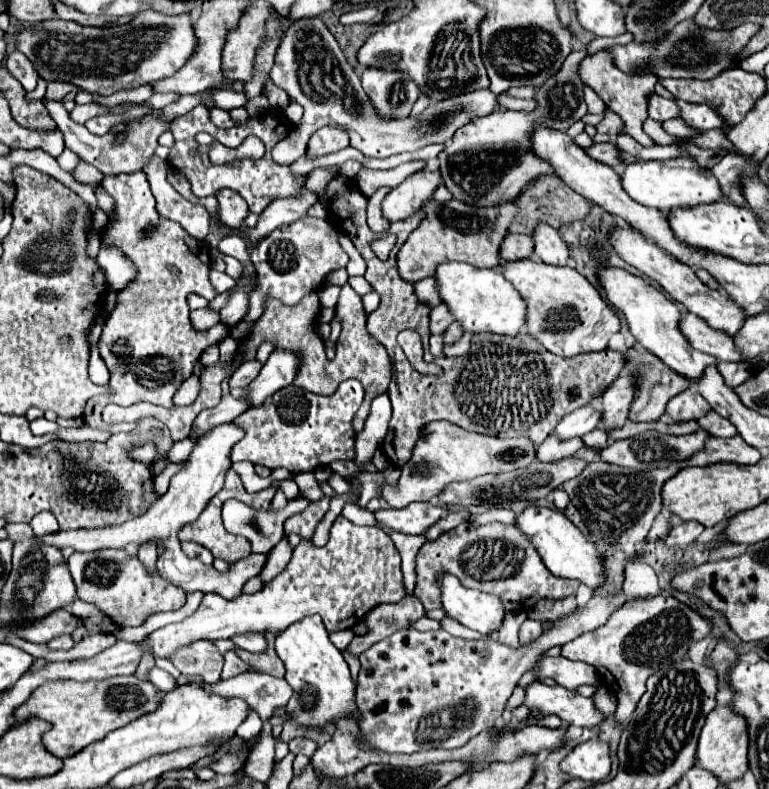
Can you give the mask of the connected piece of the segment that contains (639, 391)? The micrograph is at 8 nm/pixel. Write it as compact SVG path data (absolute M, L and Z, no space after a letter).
M636 346L628 348L624 356L626 356L624 368L628 372L632 372L636 378L636 394L634 394L634 402L630 406L630 416L628 416L632 422L654 422L654 420L658 420L664 414L670 396L676 396L678 392L690 388L690 384L692 384L692 380L686 380L686 376L672 372L672 368L668 368L658 356L638 354Z

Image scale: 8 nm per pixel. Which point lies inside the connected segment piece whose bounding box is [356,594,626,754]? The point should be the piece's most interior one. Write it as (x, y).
(406, 679)

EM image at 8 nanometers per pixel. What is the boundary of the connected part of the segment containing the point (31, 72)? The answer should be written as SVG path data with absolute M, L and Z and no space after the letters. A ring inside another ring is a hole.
M14 50L14 52L8 56L8 70L10 70L10 74L24 86L26 92L30 92L30 90L36 88L36 80L38 80L36 68L34 68L32 62L30 62L28 58L24 58L24 54L20 54L18 50Z

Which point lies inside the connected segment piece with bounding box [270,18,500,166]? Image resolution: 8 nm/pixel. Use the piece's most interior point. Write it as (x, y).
(309, 66)

